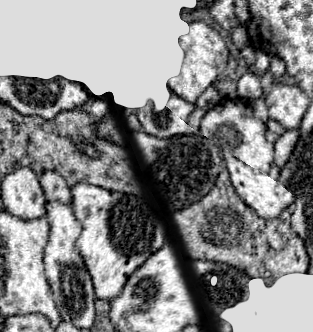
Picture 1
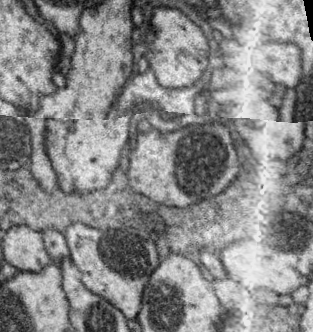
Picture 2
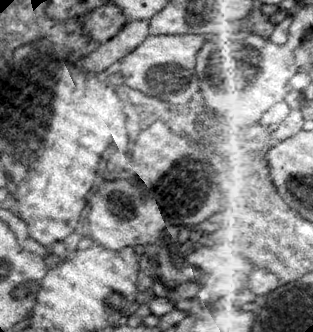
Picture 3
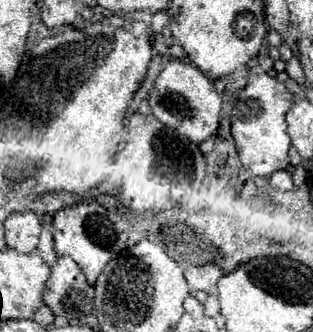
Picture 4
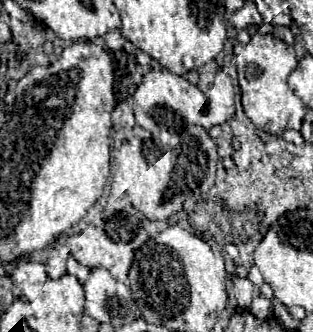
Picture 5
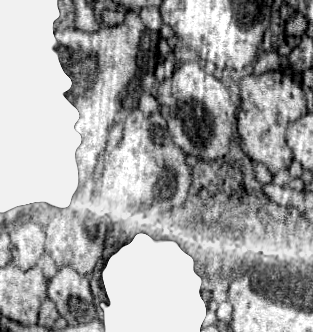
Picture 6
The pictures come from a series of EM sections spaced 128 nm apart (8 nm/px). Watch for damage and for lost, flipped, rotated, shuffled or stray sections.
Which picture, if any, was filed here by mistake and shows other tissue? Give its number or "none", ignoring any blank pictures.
none

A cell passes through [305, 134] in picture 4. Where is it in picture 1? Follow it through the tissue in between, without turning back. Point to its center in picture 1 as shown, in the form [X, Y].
[287, 103]

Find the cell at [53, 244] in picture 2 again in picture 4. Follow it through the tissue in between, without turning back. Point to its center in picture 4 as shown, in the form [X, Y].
[45, 247]

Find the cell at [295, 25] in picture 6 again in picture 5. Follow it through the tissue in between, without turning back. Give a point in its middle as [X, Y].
[241, 19]

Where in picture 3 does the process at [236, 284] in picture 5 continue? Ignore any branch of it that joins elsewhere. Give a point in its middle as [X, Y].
[277, 114]

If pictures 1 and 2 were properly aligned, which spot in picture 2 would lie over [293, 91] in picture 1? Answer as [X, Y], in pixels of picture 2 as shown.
[279, 42]

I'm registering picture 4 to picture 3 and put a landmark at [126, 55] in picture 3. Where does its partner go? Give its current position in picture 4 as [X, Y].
[56, 217]

